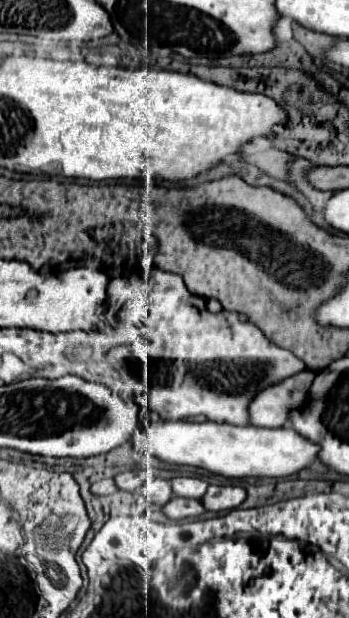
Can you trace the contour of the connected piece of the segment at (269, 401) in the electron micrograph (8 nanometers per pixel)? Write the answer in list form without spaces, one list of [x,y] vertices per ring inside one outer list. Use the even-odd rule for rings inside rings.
[[[304,370],[260,390],[248,406],[250,424],[266,426],[266,428],[284,426],[286,410],[294,410],[294,406],[302,406],[302,398],[306,398],[306,390],[310,390],[312,380],[314,380],[314,372]]]

